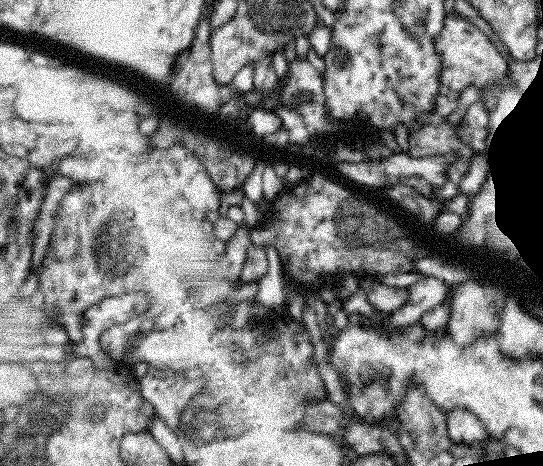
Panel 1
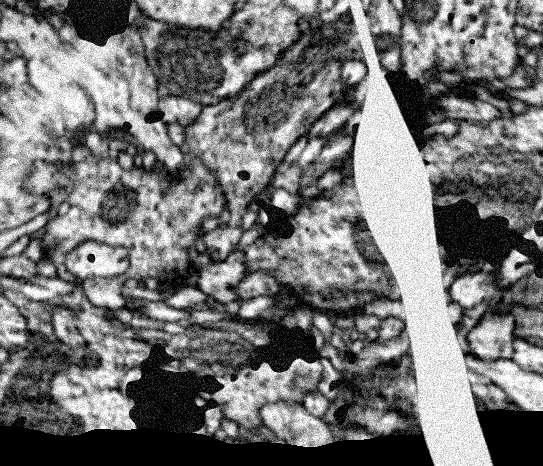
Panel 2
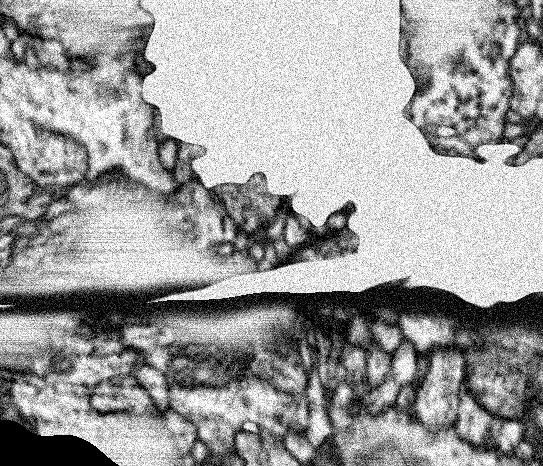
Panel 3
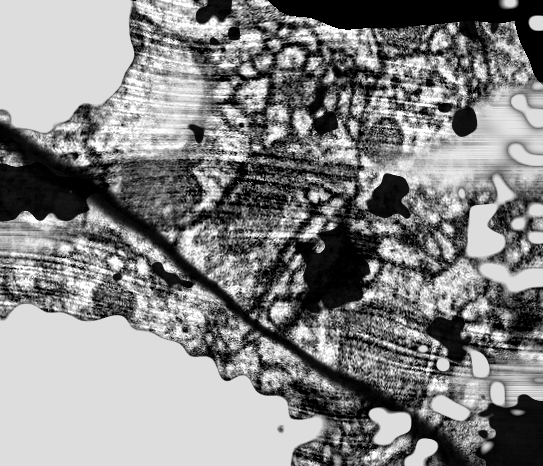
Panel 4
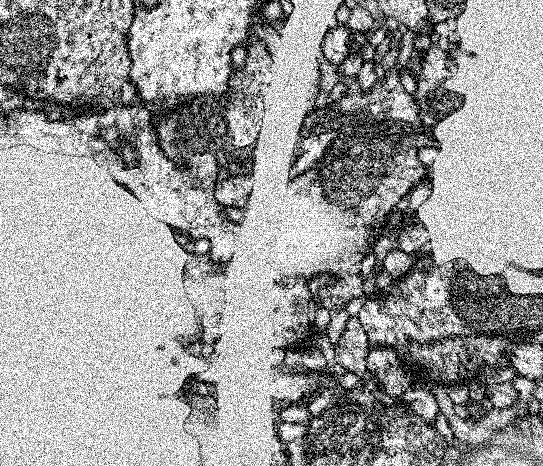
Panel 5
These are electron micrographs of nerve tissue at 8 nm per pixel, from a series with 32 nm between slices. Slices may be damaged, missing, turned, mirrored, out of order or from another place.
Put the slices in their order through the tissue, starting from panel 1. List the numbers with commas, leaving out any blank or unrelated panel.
1, 3, 2, 4, 5

